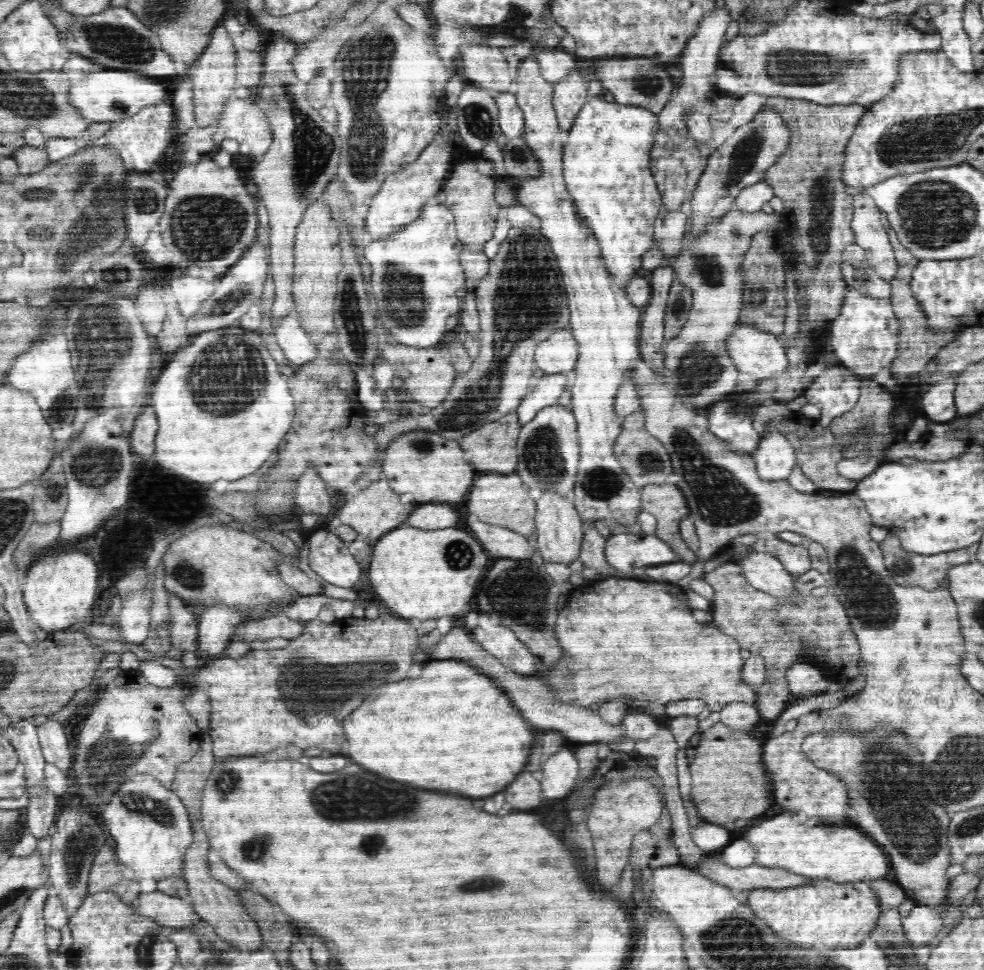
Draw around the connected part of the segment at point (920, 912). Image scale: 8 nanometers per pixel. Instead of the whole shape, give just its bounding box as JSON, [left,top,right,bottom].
[902,904,945,947]

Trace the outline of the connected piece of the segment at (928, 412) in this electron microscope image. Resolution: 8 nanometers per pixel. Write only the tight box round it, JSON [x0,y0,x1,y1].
[919,376,957,423]

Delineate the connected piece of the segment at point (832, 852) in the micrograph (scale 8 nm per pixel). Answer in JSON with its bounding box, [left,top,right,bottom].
[746,812,890,883]

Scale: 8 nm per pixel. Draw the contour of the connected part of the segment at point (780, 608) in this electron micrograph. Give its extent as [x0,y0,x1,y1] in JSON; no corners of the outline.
[702,562,862,720]

